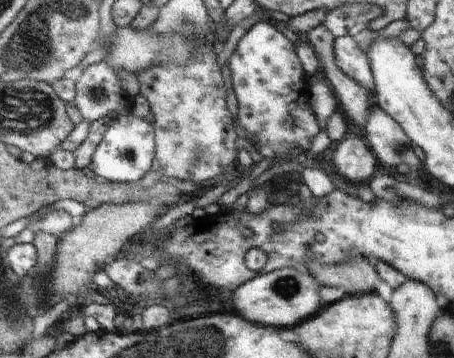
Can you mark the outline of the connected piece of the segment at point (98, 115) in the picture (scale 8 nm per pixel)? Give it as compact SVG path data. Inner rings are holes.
M108 61L89 65L76 82L74 105L82 120L90 124L129 111L132 102L133 98L124 94L119 77Z

